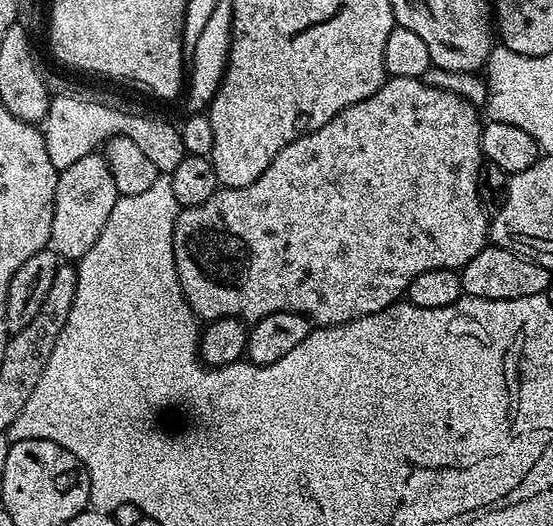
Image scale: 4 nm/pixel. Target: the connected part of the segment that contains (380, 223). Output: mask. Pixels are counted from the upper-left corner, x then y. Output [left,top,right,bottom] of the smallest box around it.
[174,78,488,327]

